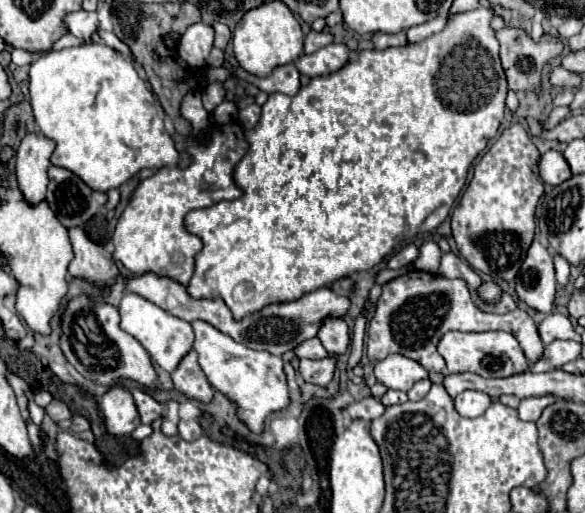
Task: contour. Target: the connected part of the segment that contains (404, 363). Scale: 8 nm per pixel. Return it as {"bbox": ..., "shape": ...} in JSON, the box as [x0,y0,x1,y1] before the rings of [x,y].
{"bbox":[374,355,428,391],"shape":[[[388,355],[386,359],[378,361],[374,367],[374,375],[380,383],[388,389],[408,391],[416,381],[426,379],[428,371],[410,357],[404,355]]]}

